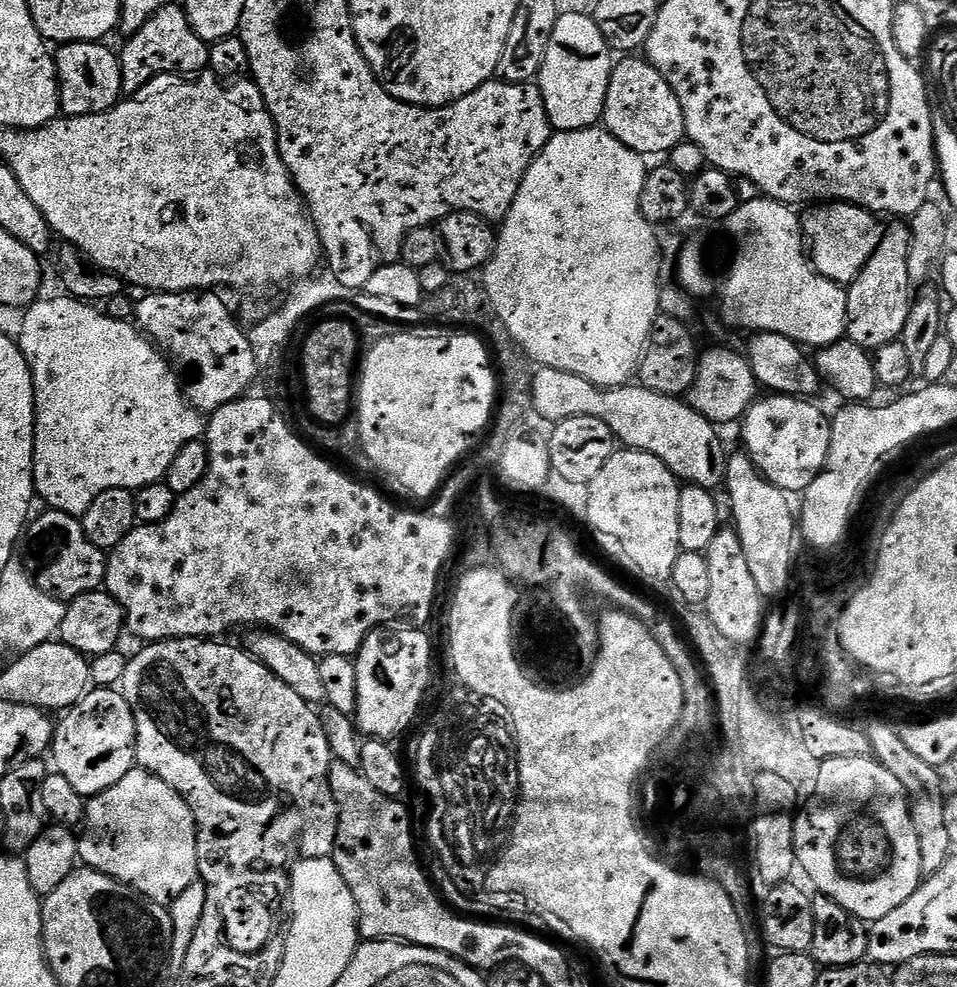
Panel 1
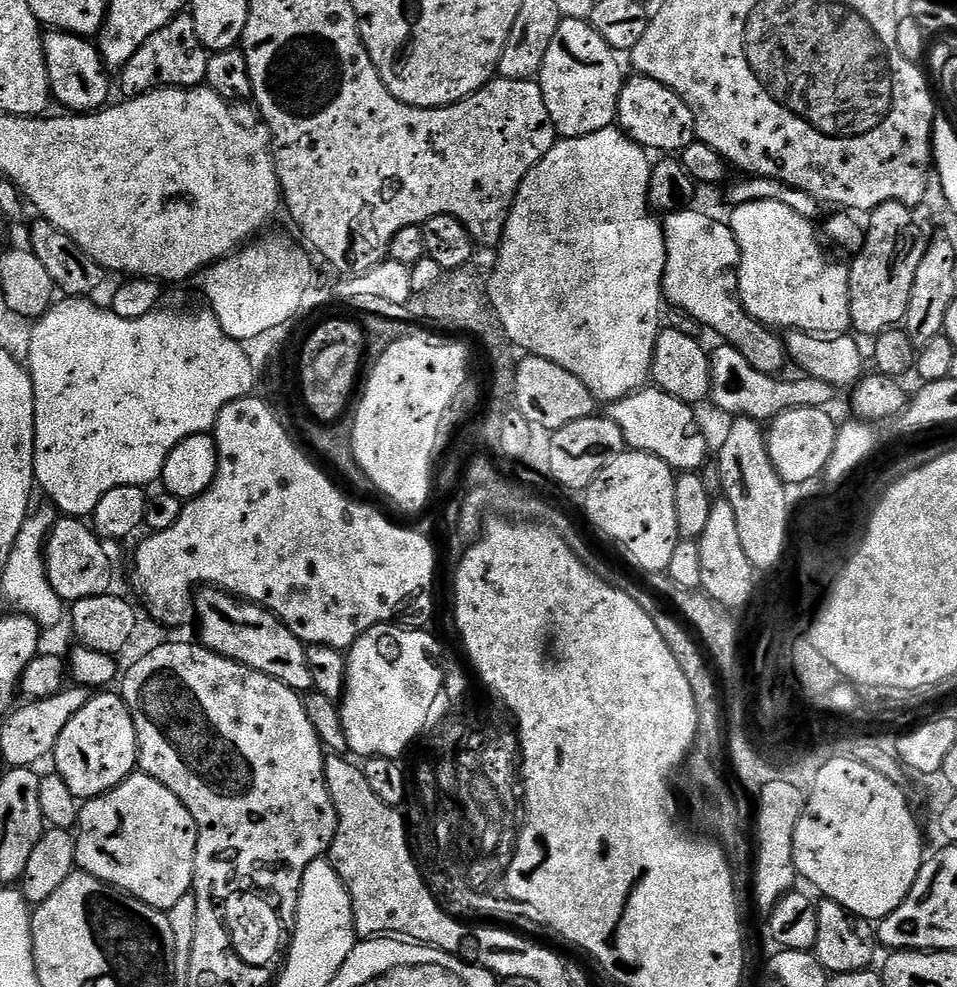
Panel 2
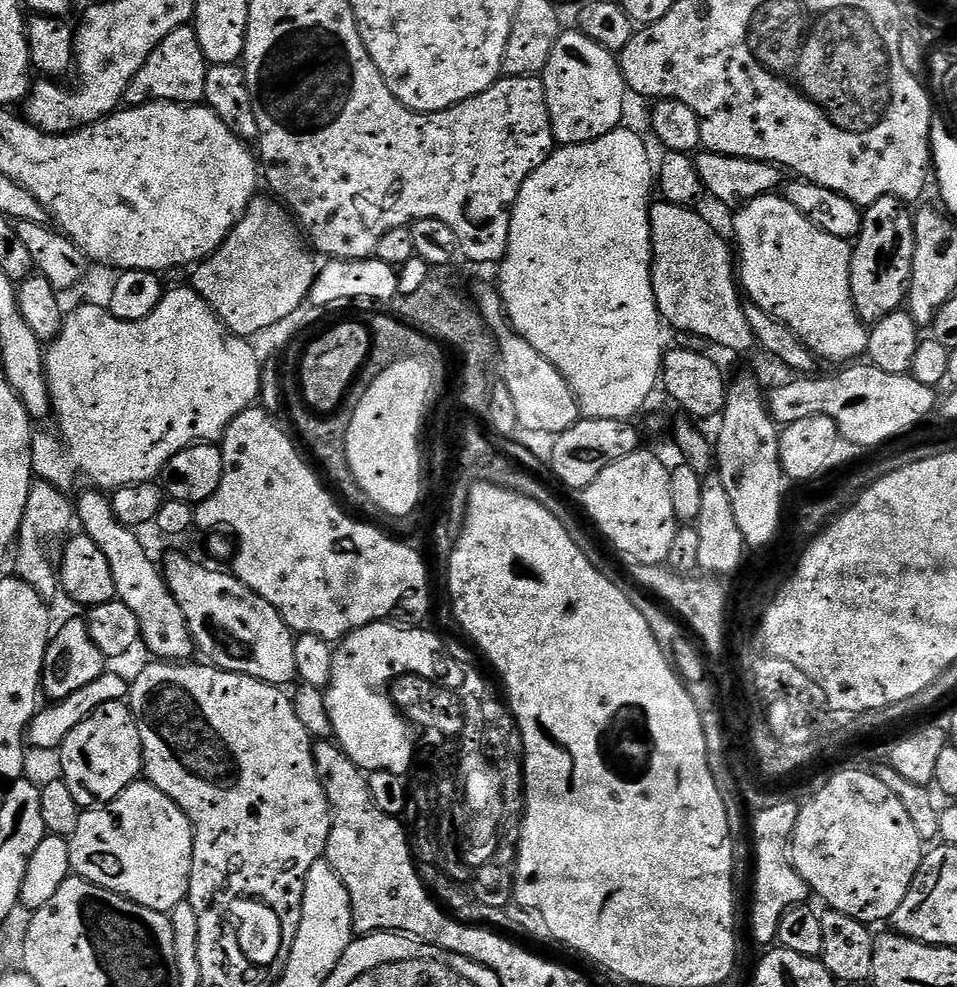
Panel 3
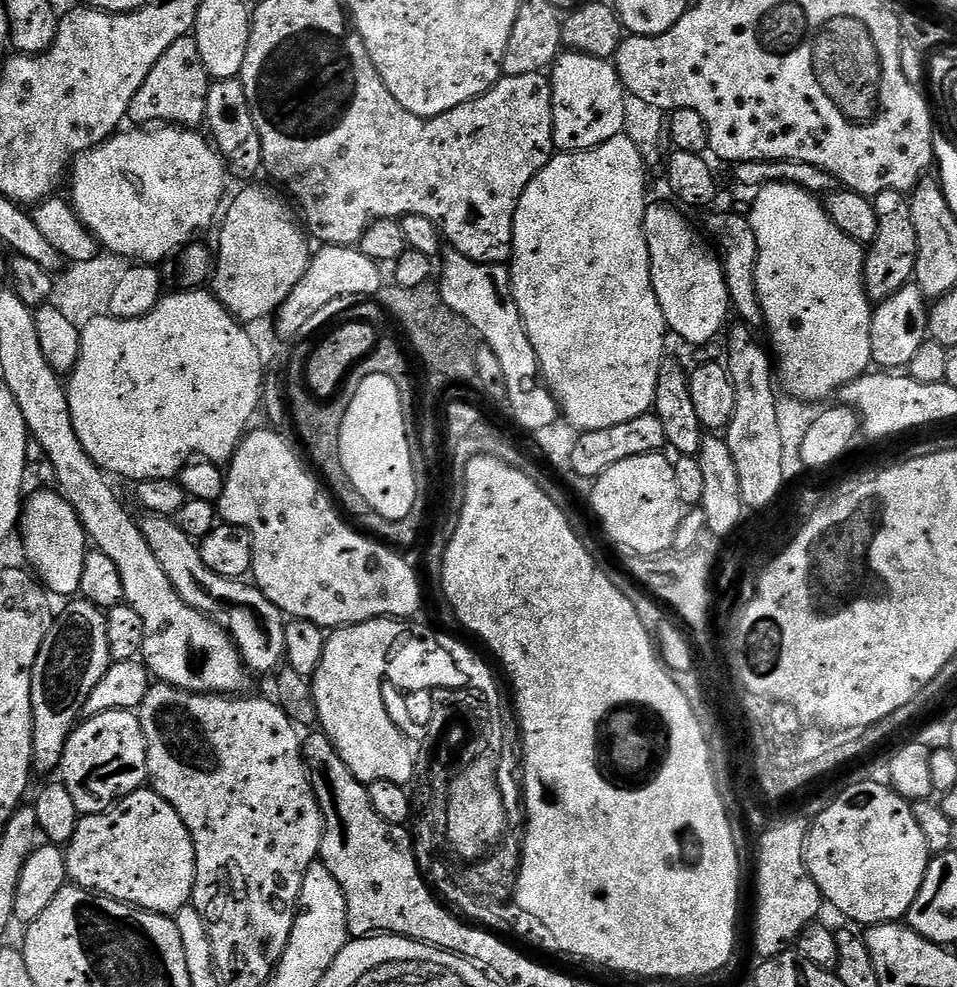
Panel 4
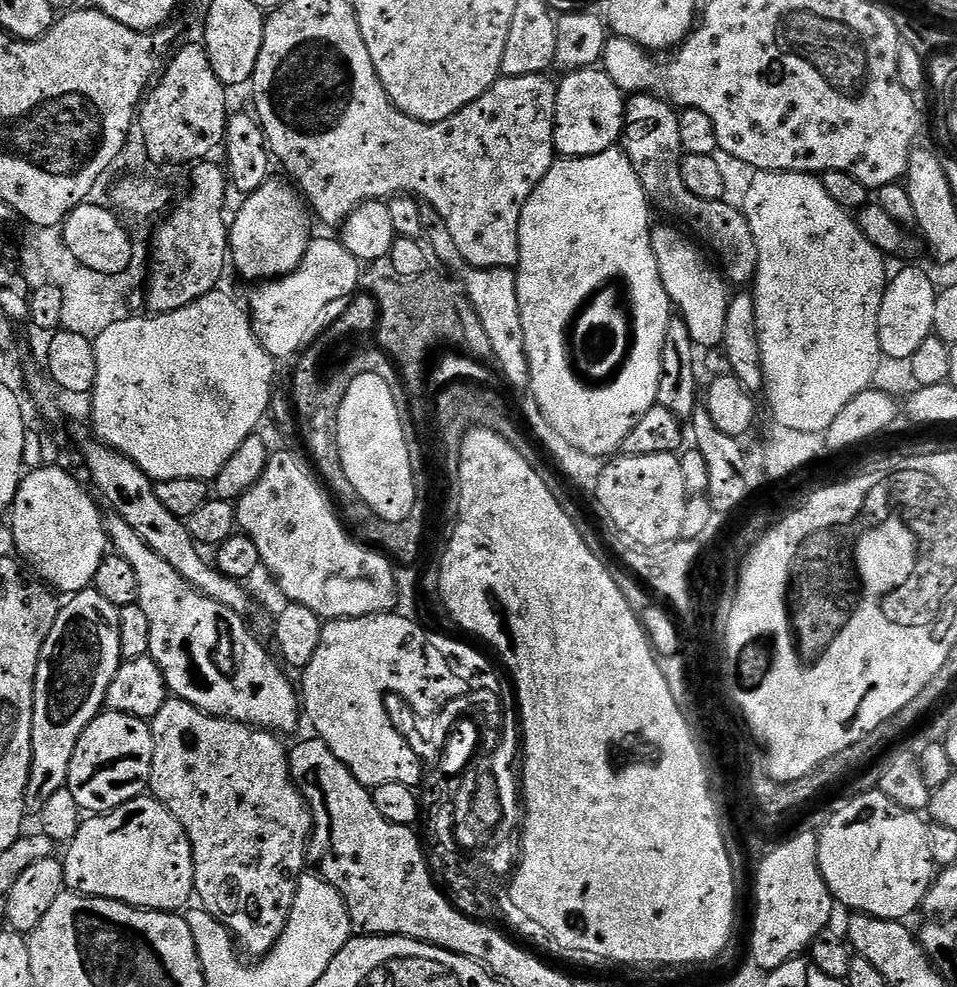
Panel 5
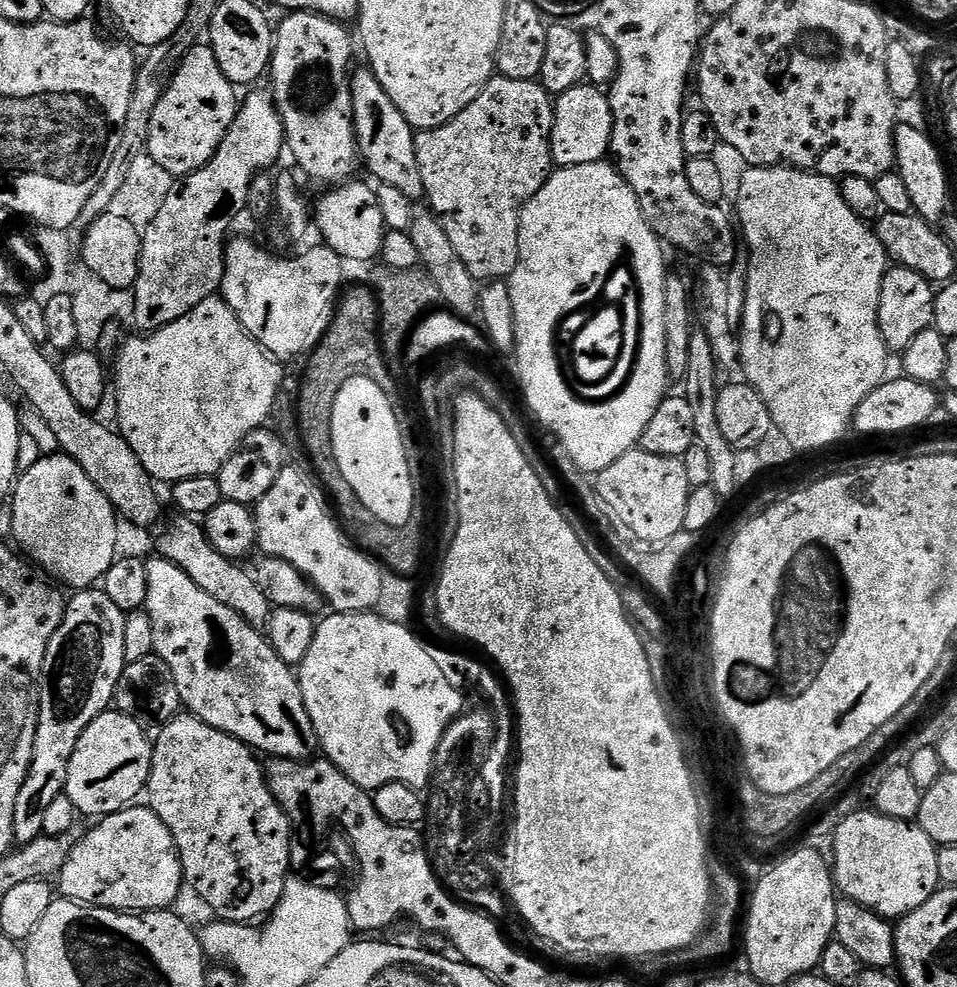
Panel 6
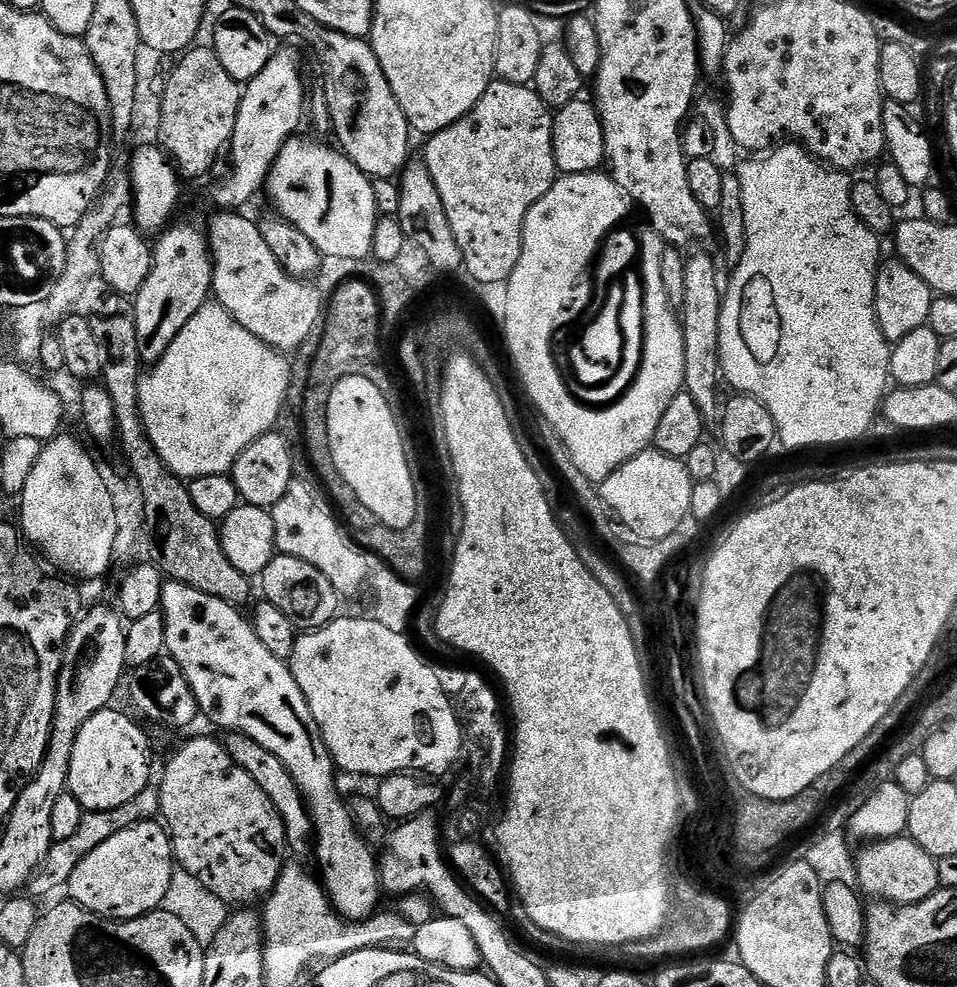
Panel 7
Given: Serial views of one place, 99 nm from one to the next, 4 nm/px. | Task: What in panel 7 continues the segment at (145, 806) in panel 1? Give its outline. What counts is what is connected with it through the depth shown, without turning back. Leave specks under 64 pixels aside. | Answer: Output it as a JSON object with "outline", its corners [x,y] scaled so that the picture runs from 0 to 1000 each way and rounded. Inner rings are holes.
{"outline":[[[162,830],[149,831],[123,841],[111,853],[94,861],[69,897],[74,915],[111,932],[139,932],[168,919],[182,880],[180,852],[170,834]]]}

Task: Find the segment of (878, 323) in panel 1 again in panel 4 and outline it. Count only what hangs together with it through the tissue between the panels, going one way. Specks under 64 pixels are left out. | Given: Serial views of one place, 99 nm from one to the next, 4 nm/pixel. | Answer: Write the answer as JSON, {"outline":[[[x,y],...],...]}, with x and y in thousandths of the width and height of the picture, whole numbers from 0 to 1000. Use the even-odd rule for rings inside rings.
{"outline":[[[926,193],[911,203],[911,212],[917,221],[917,237],[903,260],[903,293],[907,295],[907,303],[912,306],[930,302],[930,298],[943,294],[943,290],[954,283],[957,274],[957,234],[955,221],[951,221],[952,208],[953,204],[946,196],[934,193]]]}

